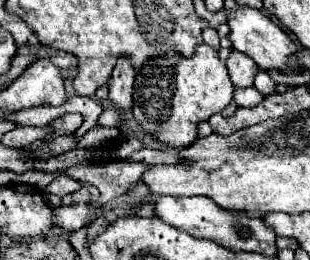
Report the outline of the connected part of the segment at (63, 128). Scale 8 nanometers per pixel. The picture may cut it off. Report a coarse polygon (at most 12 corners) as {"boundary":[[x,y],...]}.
{"boundary":[[80,113],[52,121],[56,135],[74,133],[84,121]]}

